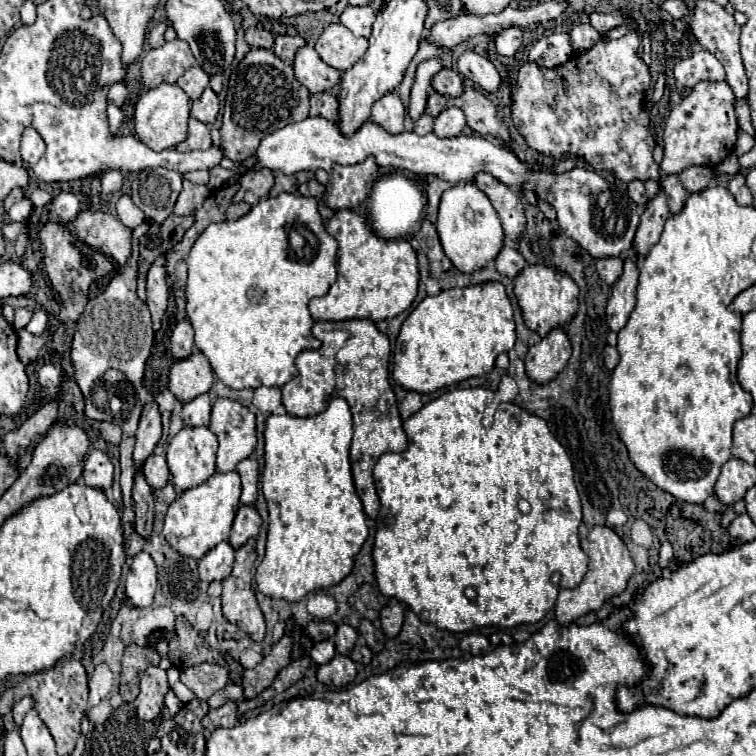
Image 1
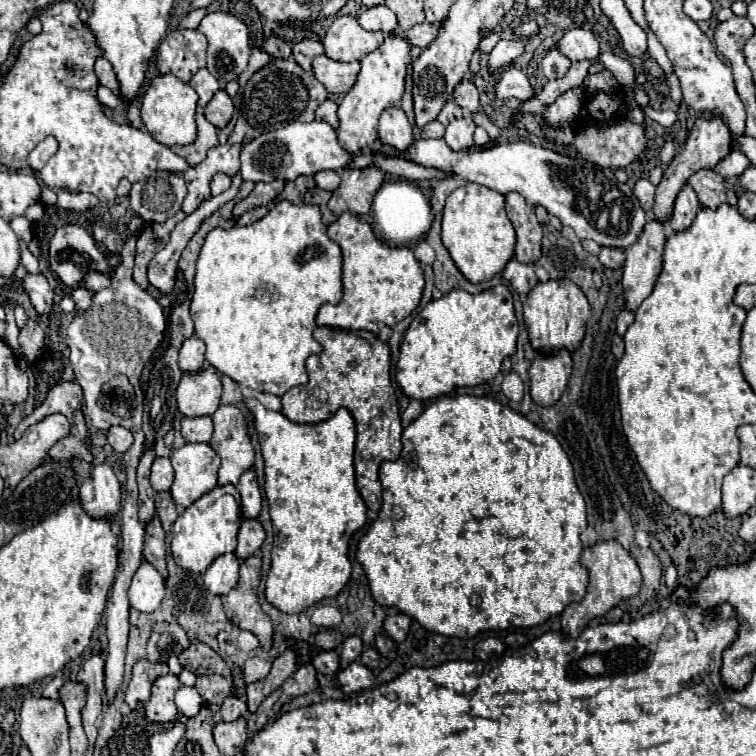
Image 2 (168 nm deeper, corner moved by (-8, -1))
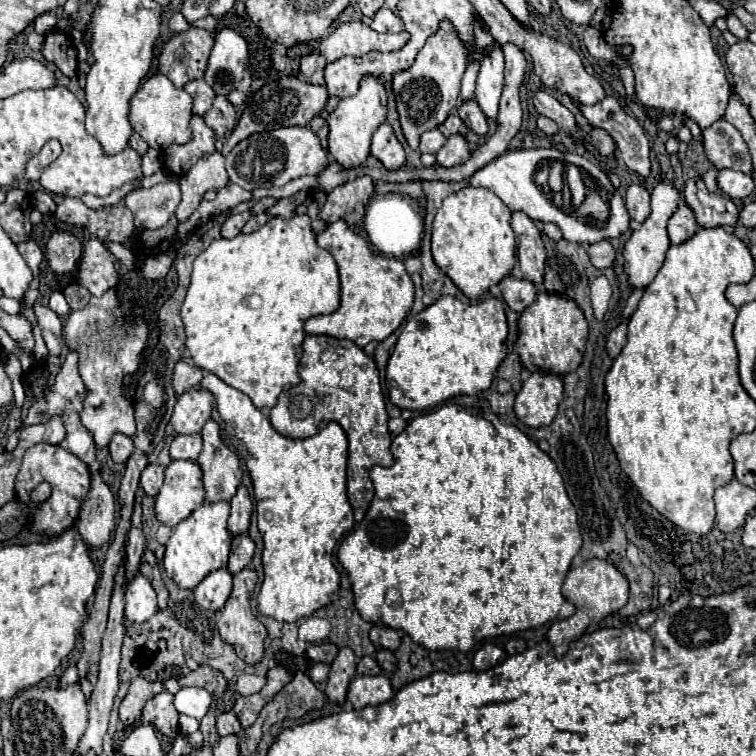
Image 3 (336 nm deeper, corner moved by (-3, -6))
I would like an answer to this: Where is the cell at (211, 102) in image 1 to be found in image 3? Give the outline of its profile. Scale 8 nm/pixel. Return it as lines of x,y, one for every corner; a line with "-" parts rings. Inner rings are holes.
216,96
214,106
206,112
204,122
220,136
224,138
234,126
236,126
236,110
228,102
226,96

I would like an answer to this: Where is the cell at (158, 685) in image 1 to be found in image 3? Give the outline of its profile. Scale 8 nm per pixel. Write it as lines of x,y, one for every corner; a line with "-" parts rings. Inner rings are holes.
164,690
156,694
152,700
148,700
142,710
142,724
150,724
164,736
176,738
180,726
178,726
178,712
174,708
174,694

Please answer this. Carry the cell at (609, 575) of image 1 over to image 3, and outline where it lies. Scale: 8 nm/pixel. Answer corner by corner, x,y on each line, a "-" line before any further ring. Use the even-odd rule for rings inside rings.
590,558
586,560
582,566
578,568
570,568
566,582
562,586
562,594
576,606
576,614
564,620
556,620
552,622
546,638
548,642
554,646
554,654
556,658
562,658
568,652
568,646
572,640
580,638
584,634
584,630
592,624
592,622
600,622
604,620
608,614
618,612
626,602
628,602
628,580
626,576
608,560
598,560
598,558

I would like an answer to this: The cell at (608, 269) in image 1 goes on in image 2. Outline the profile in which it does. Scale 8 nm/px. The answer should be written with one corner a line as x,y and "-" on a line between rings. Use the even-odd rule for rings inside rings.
601,247
599,261
601,261
601,265
605,265
609,269
617,269
617,267
623,265
625,255
623,255
623,251
619,247

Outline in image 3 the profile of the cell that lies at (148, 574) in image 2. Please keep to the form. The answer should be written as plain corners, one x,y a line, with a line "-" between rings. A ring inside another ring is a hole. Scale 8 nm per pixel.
138,572
126,586
124,614
130,622
146,622
154,612
158,612
156,592
150,580

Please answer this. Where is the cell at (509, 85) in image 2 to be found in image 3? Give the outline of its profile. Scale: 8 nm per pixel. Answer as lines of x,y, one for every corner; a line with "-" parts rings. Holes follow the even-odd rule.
538,90
532,96
532,104
534,104
534,108
536,108
538,114
542,114
546,118
552,118
554,122
558,122
562,134
572,136
572,134
578,132
578,126
576,126
576,120
572,116
572,112
566,106
562,106
558,102
558,98
554,98
552,94
548,94
546,90

